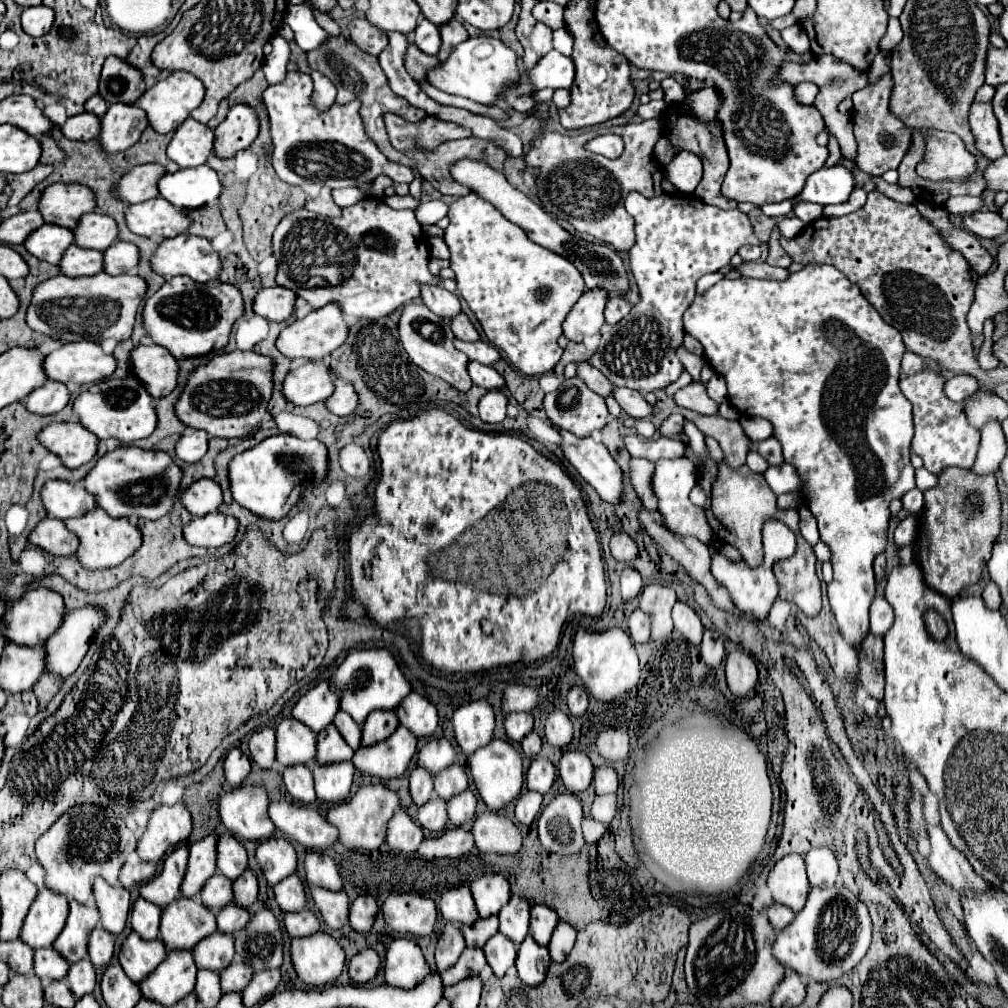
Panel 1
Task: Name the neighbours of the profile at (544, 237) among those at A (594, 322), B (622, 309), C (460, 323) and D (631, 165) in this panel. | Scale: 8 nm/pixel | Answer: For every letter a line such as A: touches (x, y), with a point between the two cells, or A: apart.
A: touches (602, 289)
B: touches (617, 295)
C: apart
D: touches (545, 210)

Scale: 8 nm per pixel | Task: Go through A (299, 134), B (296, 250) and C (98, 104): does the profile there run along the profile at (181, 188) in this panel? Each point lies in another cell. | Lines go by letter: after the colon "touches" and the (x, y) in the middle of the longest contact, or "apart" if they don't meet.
A: apart
B: apart
C: apart

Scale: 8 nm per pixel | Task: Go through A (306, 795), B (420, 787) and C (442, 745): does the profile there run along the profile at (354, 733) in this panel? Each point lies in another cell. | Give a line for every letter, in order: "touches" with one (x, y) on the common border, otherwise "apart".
A: apart
B: apart
C: apart

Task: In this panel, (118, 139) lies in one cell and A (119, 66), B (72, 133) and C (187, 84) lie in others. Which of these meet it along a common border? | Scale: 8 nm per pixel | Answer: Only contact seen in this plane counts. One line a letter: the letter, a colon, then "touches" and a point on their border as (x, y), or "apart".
A: touches (122, 103)
B: touches (99, 128)
C: touches (142, 111)

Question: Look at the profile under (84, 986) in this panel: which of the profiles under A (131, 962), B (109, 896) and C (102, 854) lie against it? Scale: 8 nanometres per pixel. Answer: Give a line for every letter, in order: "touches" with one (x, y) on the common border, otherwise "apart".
A: apart
B: apart
C: apart

